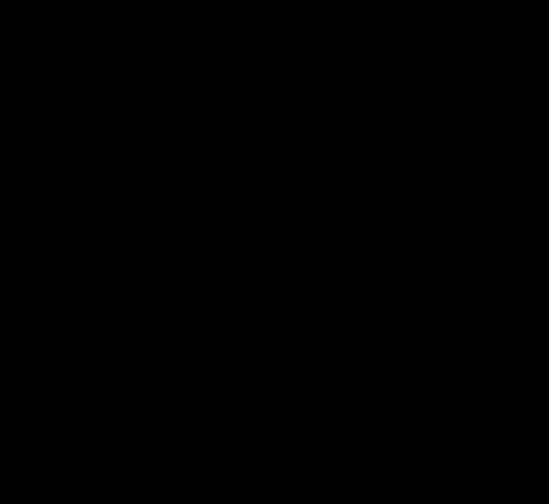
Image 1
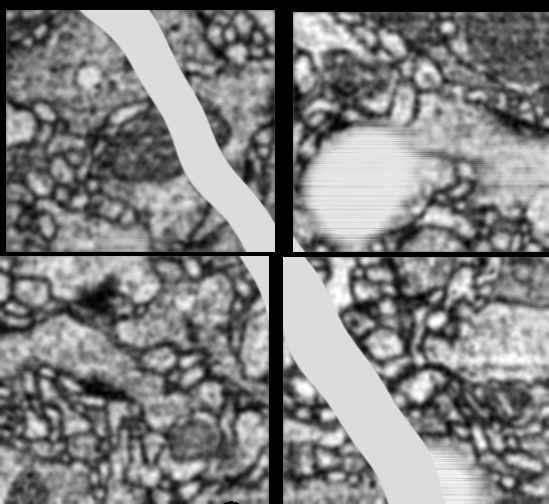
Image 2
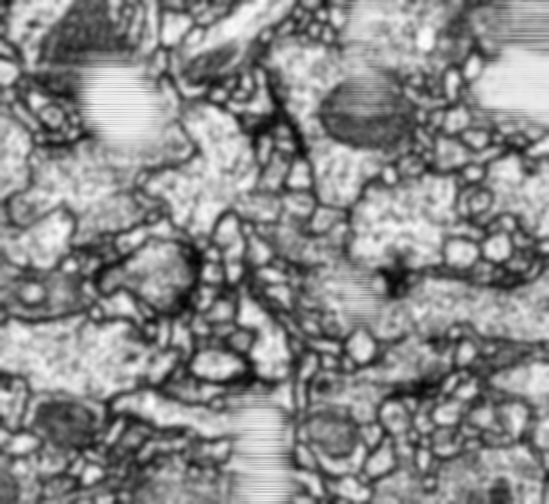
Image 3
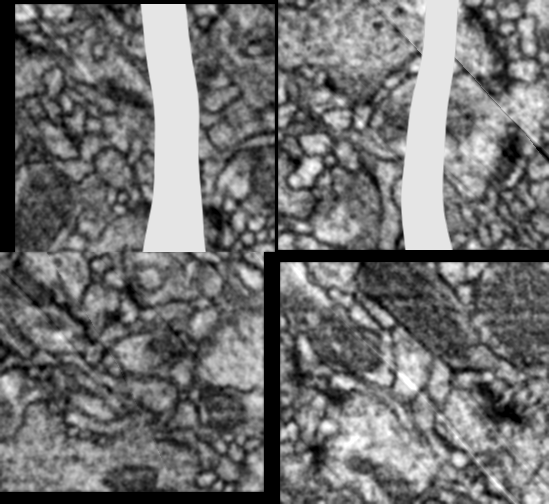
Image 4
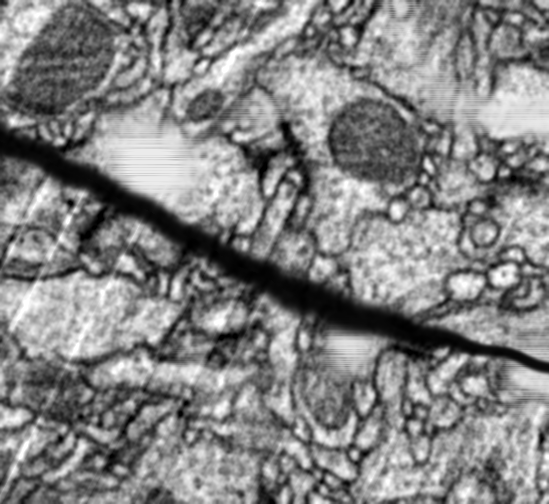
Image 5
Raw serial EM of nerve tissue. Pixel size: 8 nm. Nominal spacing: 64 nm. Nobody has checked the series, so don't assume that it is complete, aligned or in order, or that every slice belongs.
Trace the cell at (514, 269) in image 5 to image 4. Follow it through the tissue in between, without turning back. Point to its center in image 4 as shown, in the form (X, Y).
(19, 9)

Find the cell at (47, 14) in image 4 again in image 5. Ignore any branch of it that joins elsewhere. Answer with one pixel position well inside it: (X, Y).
(468, 286)

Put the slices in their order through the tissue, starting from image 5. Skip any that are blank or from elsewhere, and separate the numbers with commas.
5, 3, 2, 4

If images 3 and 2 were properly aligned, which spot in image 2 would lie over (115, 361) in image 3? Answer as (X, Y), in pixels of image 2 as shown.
(464, 346)

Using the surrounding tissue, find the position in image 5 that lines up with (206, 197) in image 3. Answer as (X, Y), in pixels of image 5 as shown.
(182, 211)

